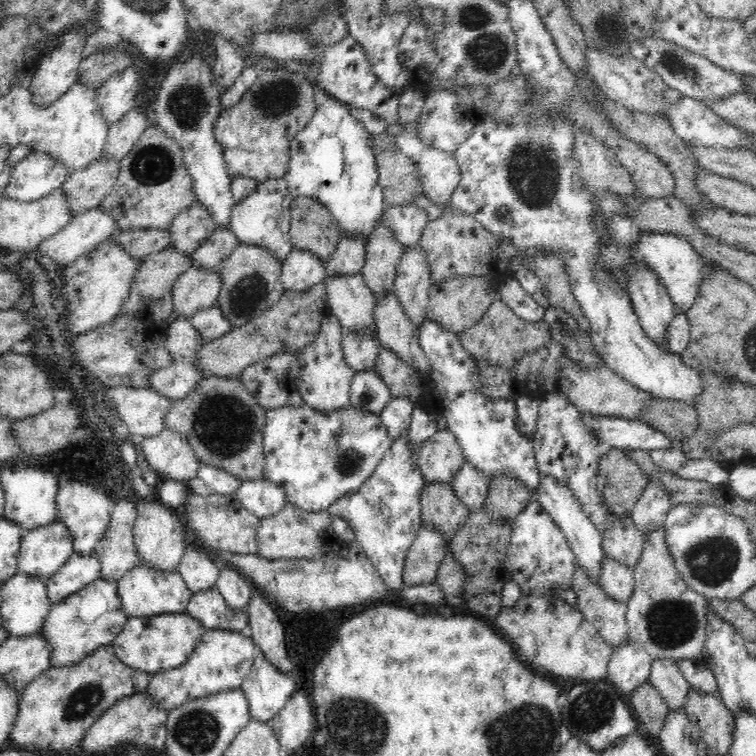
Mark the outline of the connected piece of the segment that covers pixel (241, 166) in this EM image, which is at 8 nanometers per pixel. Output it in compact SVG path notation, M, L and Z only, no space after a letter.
M300 68L261 69L256 75L254 84L247 88L241 96L240 102L221 112L216 120L215 136L223 147L223 156L230 180L236 176L254 178L263 181L283 178L287 174L290 161L290 146L294 136L304 129L317 109L314 103L314 83L310 82L304 70Z

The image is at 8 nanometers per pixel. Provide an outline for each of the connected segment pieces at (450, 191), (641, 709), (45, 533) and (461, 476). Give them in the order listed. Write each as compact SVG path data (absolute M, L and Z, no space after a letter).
M431 148L413 158L422 179L423 195L437 206L444 206L452 200L462 178L453 152Z
M648 681L648 684L632 691L630 704L632 704L636 718L644 726L646 734L657 738L660 730L662 730L665 718L670 712L668 705L662 699L662 695Z
M62 521L24 531L20 538L18 569L46 580L74 553L70 529Z
M466 460L449 483L455 490L456 496L470 510L473 510L483 506L491 481L488 476L484 476L482 471Z

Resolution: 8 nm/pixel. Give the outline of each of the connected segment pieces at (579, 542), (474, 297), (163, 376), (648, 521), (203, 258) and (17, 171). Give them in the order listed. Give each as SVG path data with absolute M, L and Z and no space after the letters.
M541 475L533 498L551 515L552 520L557 524L557 527L561 529L563 535L567 538L572 552L575 554L576 560L586 569L588 577L592 577L592 579L598 583L601 576L601 562L605 555L602 544L603 534L597 529L597 526L592 523L592 519L582 510L582 505L580 505L580 501L574 497L572 489L558 483L558 481L550 475Z
M486 277L446 278L434 283L429 290L427 318L440 323L442 328L460 333L474 326L497 297L496 286Z
M183 317L174 320L166 331L168 331L166 347L168 347L168 351L170 351L170 355L174 357L174 360L172 360L170 366L156 370L156 372L152 374L152 378L148 380L148 386L154 389L154 391L162 393L162 395L169 399L178 401L182 400L182 398L186 398L186 396L198 386L198 382L206 376L206 374L202 372L202 369L196 365L198 350L204 346L205 342L202 341L202 337L198 335L198 329L194 327L191 321Z
M649 479L642 496L633 508L633 516L637 519L638 529L645 536L660 525L664 526L668 511L673 507L671 494L656 481Z
M216 227L191 254L194 265L205 270L219 269L227 256L239 245L238 237L228 227Z
M32 152L15 164L7 185L6 198L34 202L62 187L69 169L46 152Z

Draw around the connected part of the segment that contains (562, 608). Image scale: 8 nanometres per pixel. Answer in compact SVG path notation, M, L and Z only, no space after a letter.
M556 594L521 595L512 608L502 608L494 624L504 640L514 644L520 660L526 660L530 668L540 670L544 676L562 676L576 680L606 680L611 645L598 630L568 601Z

